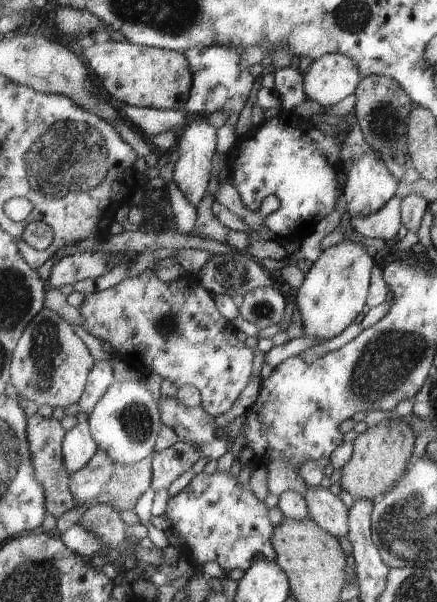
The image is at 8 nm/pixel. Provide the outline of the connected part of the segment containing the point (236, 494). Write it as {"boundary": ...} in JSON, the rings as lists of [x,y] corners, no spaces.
{"boundary":[[[229,470],[223,473],[214,472],[211,475],[202,472],[196,475],[181,493],[171,497],[165,516],[171,521],[169,528],[178,531],[183,540],[179,548],[182,559],[190,557],[190,560],[198,562],[200,566],[212,562],[215,569],[222,571],[242,569],[246,572],[259,560],[272,562],[277,559],[273,545],[275,526],[269,511],[264,501],[261,501],[248,486],[240,486]]]}

